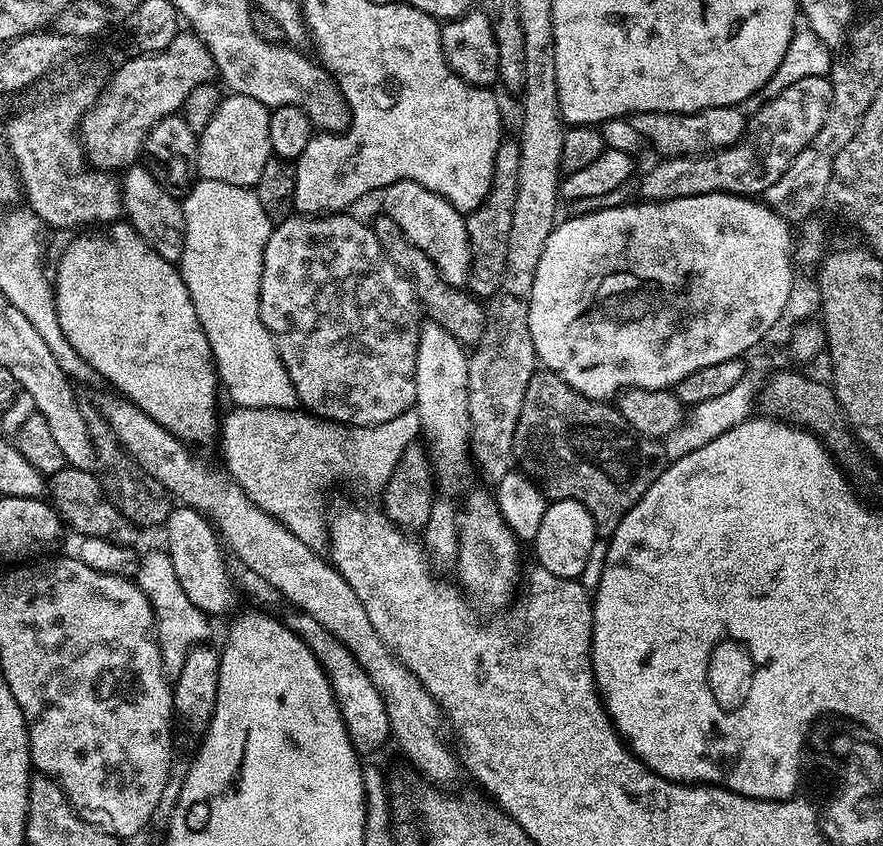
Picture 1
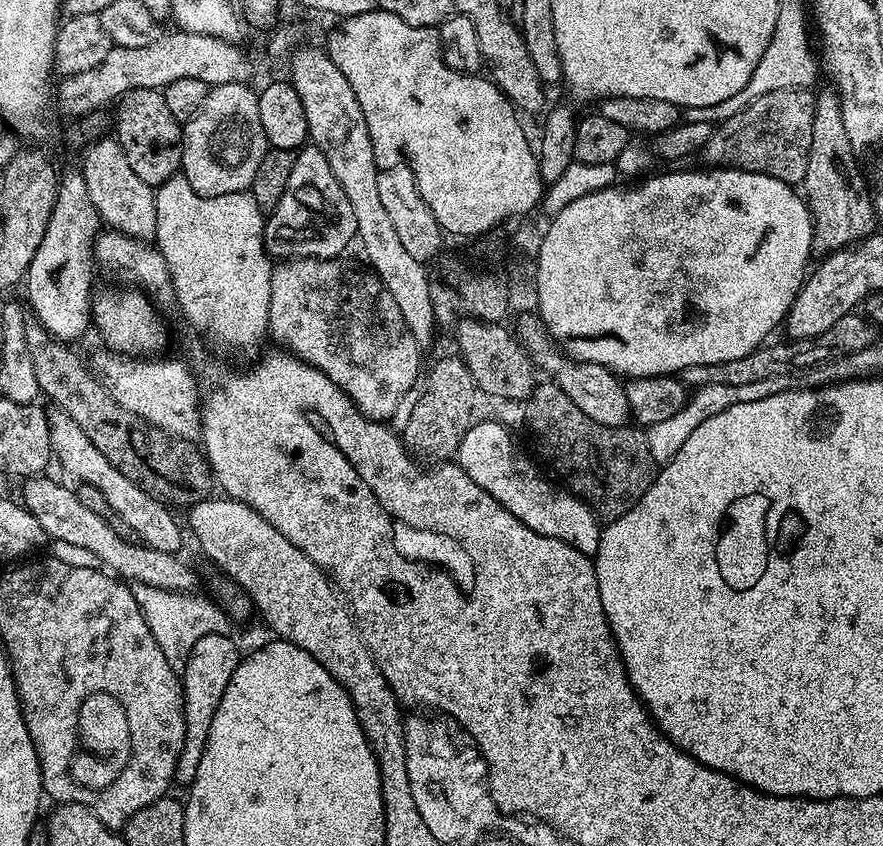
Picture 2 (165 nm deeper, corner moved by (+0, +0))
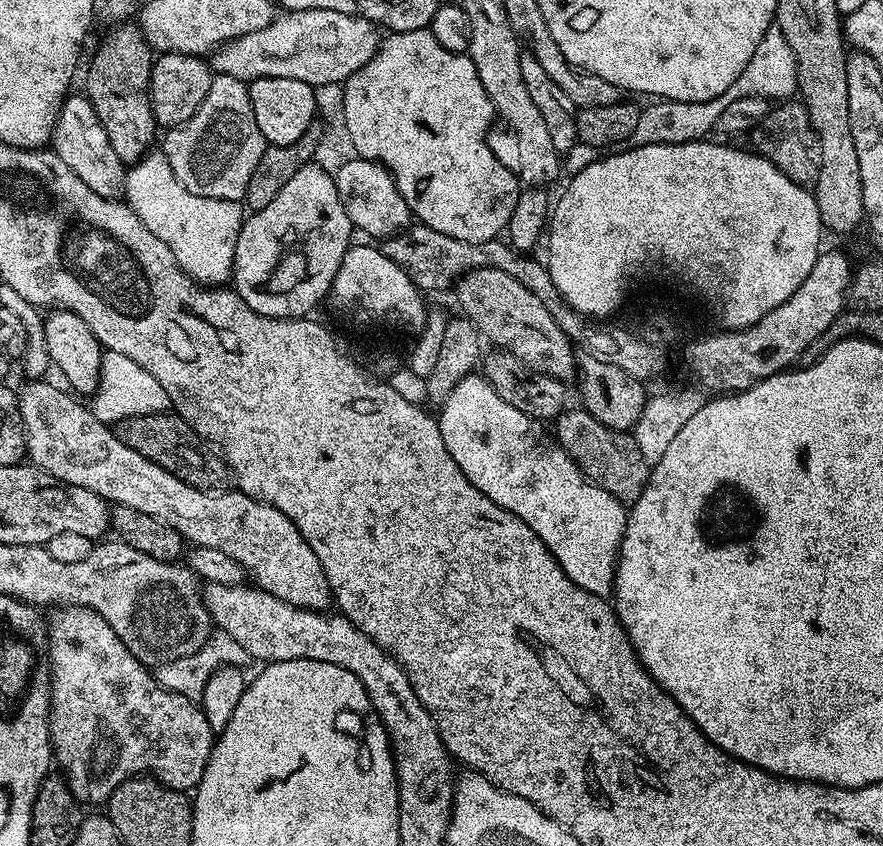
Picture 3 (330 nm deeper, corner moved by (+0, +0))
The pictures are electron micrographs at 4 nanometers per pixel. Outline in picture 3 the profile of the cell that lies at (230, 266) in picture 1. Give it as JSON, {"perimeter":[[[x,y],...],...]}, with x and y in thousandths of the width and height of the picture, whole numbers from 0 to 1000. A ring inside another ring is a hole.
{"perimeter":[[[185,177],[169,178],[144,200],[138,232],[152,253],[156,253],[161,267],[193,291],[193,300],[197,300],[204,318],[219,333],[232,338],[259,335],[270,277],[279,259],[277,247],[268,238],[215,229],[215,225],[197,210],[197,201],[193,201]]]}

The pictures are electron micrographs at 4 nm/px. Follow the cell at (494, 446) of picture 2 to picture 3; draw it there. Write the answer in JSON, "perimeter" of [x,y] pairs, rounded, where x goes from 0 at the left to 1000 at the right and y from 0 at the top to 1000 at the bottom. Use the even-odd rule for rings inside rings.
{"perimeter":[[[547,443],[525,446],[501,474],[499,482],[503,483],[496,487],[496,495],[501,522],[505,522],[505,532],[510,532],[510,541],[519,546],[523,560],[528,560],[528,565],[550,584],[550,589],[596,617],[596,622],[614,636],[636,674],[647,678],[648,687],[659,693],[659,697],[674,704],[692,706],[698,694],[698,661],[702,657],[702,642],[711,621],[708,597],[695,589],[695,584],[672,572],[644,541],[639,528],[627,522],[622,507],[619,511],[613,498],[601,496],[591,489],[591,485],[582,485],[582,480],[569,472]]]}

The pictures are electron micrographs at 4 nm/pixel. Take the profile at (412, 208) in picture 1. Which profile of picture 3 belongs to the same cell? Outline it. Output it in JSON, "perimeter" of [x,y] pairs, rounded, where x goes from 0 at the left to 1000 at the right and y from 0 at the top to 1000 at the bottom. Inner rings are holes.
{"perimeter":[[[398,187],[385,200],[379,200],[378,212],[383,234],[387,234],[387,243],[394,254],[394,261],[400,271],[413,274],[417,279],[438,281],[456,274],[468,264],[469,257],[460,243],[460,234],[451,225],[434,194],[425,189]]]}

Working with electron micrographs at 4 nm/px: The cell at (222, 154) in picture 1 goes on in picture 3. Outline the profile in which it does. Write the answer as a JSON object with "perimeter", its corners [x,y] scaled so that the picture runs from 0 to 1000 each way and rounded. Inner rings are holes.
{"perimeter":[[[241,89],[238,108],[229,116],[229,125],[215,135],[211,144],[185,157],[183,177],[197,201],[197,210],[229,234],[275,238],[283,206],[297,187],[301,167],[292,144],[288,144],[288,125],[283,125],[281,99],[264,90]]]}

